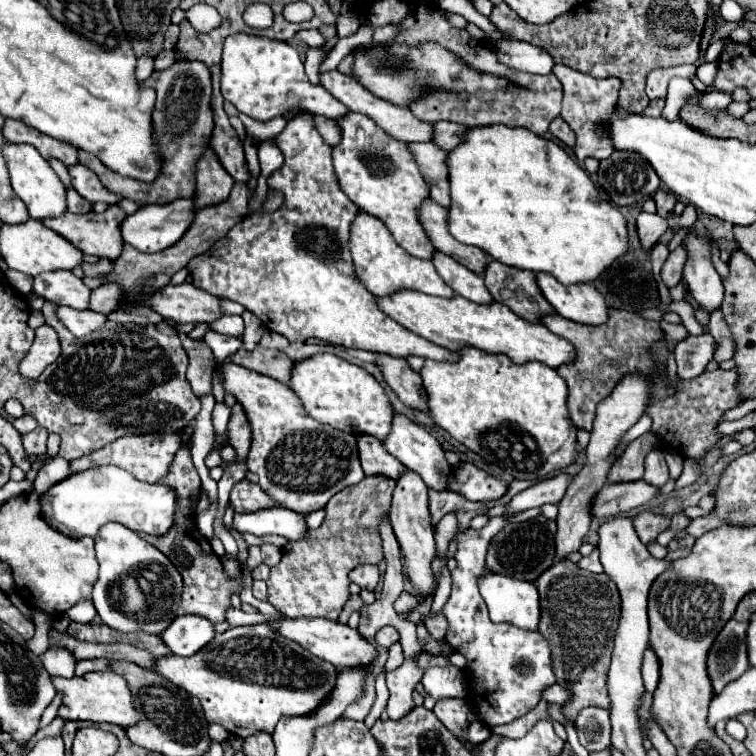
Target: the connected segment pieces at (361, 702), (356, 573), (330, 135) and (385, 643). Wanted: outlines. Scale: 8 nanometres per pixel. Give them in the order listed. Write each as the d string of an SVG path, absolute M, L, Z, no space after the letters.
M372 674L367 675L365 678L365 693L361 699L355 701L345 709L343 717L347 719L355 719L355 721L363 721L367 717L367 713L371 711L371 705L375 703L375 677Z
M359 565L349 573L349 579L351 583L357 583L361 589L375 591L379 583L379 569L377 565Z
M317 117L317 119L315 119L315 129L321 133L321 137L323 137L331 147L339 143L339 127L337 127L331 119L327 119L327 117Z
M383 627L377 635L375 635L375 643L379 645L379 647L391 647L395 641L399 641L399 633L397 633L397 629L395 627Z

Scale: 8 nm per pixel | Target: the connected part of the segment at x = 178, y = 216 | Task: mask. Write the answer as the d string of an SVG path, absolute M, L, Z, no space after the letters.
M177 199L167 205L143 205L139 211L135 211L133 215L127 215L123 219L121 235L123 235L125 243L133 245L135 249L139 249L143 253L163 251L183 237L183 233L191 225L193 217L195 217L193 199Z

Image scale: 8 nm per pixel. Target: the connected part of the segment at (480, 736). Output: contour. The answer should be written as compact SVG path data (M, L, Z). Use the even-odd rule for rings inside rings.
M475 721L469 725L469 733L467 733L467 741L470 743L482 743L491 736L491 731L481 721Z

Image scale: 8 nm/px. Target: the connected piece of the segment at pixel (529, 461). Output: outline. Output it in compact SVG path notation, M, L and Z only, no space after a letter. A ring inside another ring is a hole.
M463 345L463 349L455 349L451 353L459 353L459 361L425 359L423 369L419 371L427 393L427 409L439 427L443 427L451 437L455 437L473 453L483 457L487 455L489 463L499 465L515 479L539 481L575 461L577 427L573 425L565 403L567 385L555 369L539 361L515 365L509 357L503 357L503 353L491 355L471 349L469 345Z

